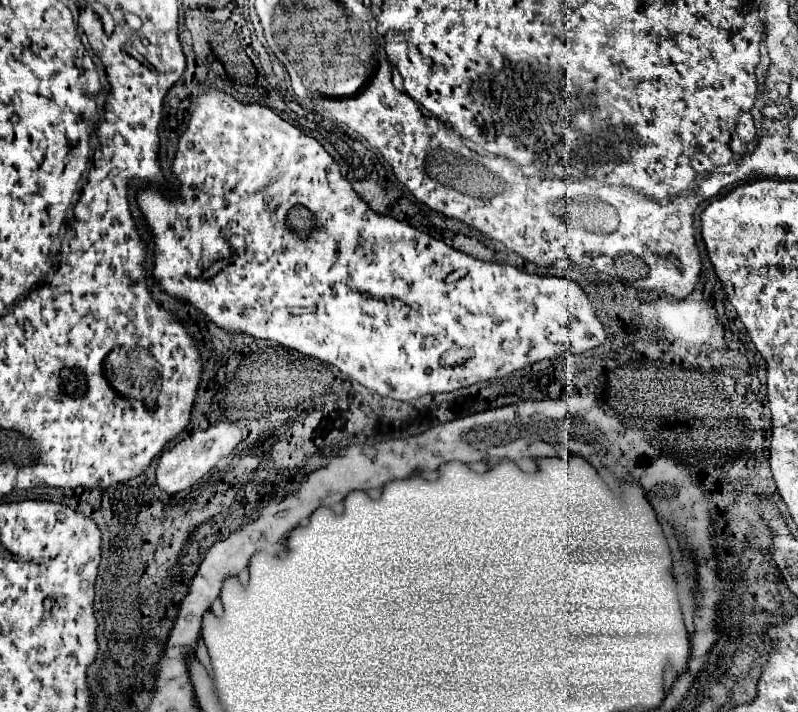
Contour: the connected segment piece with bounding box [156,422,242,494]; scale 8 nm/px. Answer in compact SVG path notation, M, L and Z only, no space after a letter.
M220 422L208 430L198 430L190 434L188 438L178 442L172 450L166 450L162 454L156 470L158 486L168 494L176 494L194 486L206 472L210 472L218 464L220 458L228 456L240 442L242 442L242 430L234 422Z

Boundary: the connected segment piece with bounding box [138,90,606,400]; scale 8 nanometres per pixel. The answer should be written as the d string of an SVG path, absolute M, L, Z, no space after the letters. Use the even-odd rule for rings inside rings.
M208 90L206 98L196 98L192 102L192 118L188 123L188 130L180 138L178 152L172 164L172 172L180 180L180 198L166 200L156 190L138 192L138 206L154 232L154 272L156 280L162 288L176 296L184 298L192 306L196 306L202 314L206 314L214 324L226 328L230 332L248 332L258 338L272 340L280 346L294 348L310 358L318 358L326 364L338 366L344 374L358 380L362 386L378 392L380 396L390 396L394 400L414 400L424 394L438 394L438 392L454 392L476 382L504 378L520 368L526 368L540 360L554 360L560 354L584 354L606 340L606 332L602 322L598 320L594 306L588 294L568 278L544 278L520 272L508 264L494 264L476 260L464 252L458 252L444 242L412 228L408 222L382 216L374 212L352 188L352 184L340 174L338 162L322 148L318 140L306 136L286 120L282 120L276 112L266 106L256 104L240 104L232 96L226 96L216 90ZM302 204L314 212L316 230L310 236L292 234L286 228L286 212L294 206Z

